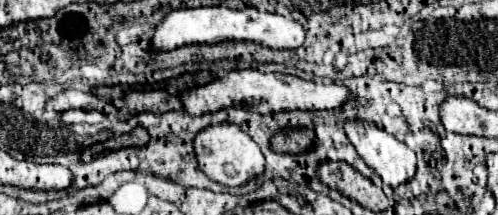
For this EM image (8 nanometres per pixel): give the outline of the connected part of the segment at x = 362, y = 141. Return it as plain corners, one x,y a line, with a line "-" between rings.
350,119
344,123
344,131
350,139
350,143
356,147
358,155
364,159
364,163
368,167
372,167
386,185
400,185
408,179
412,179
412,175
416,173
416,155
412,149
406,147
406,143
398,141
394,135
386,133
384,129
380,129
378,125
374,125
372,121
362,121
362,119

